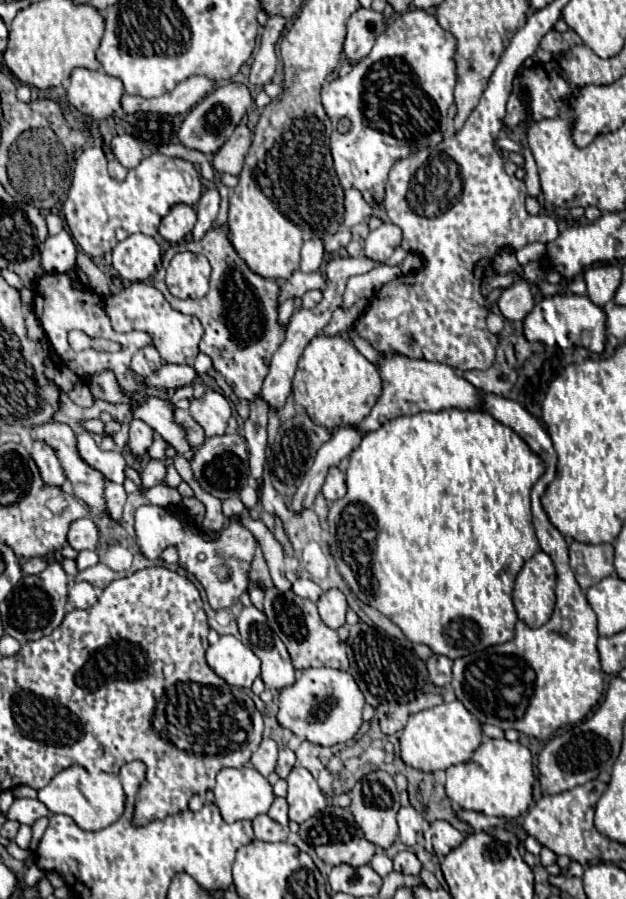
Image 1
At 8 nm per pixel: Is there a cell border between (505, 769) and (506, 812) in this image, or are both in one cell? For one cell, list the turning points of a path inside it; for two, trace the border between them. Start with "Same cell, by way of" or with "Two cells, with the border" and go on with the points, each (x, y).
Same cell, by way of (495, 789)

